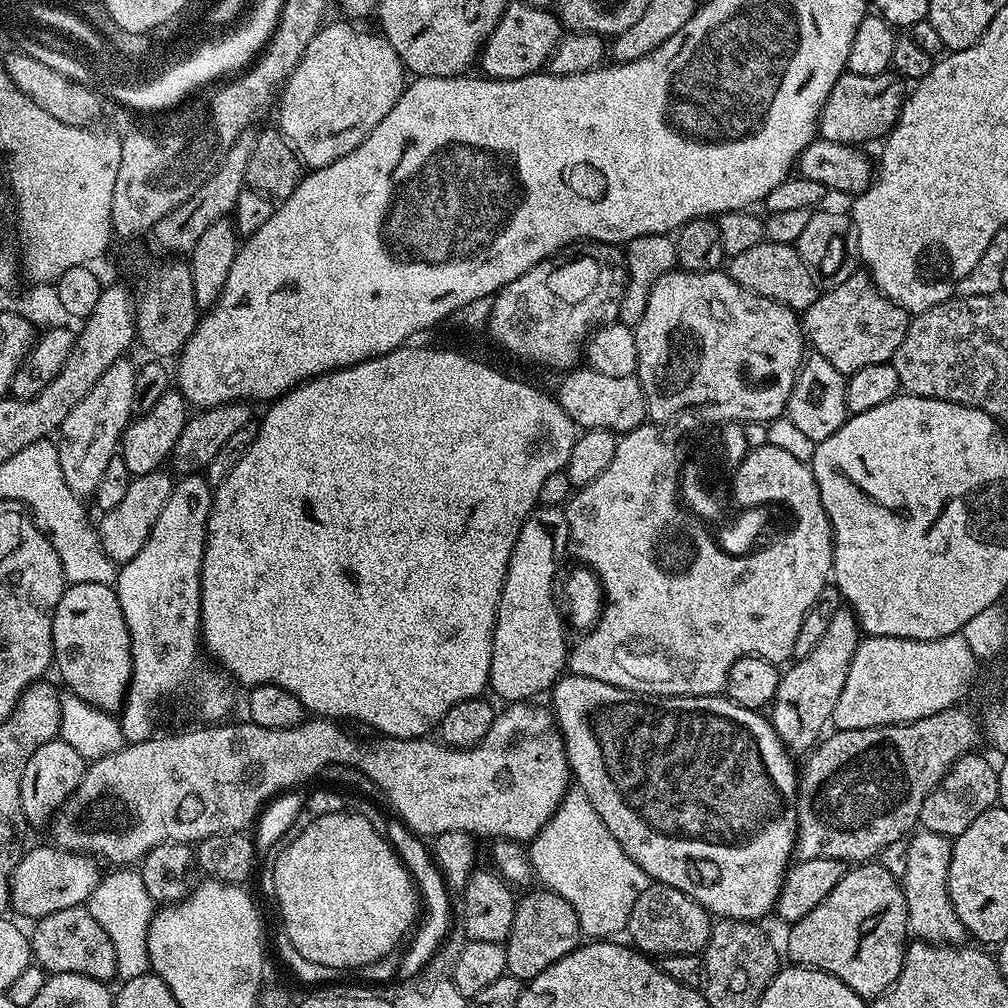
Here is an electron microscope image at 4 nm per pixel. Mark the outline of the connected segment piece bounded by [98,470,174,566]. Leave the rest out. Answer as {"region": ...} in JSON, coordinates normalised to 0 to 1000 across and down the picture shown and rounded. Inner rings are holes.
{"region":[[[163,466],[136,472],[129,478],[121,498],[117,498],[113,506],[104,508],[98,513],[100,515],[97,516],[99,544],[105,546],[105,550],[115,561],[129,558],[129,554],[133,554],[133,550],[137,550],[137,546],[145,542],[153,526],[153,518],[157,518],[157,510],[161,510],[161,502],[165,502],[165,494],[169,494],[172,479],[172,473]]]}

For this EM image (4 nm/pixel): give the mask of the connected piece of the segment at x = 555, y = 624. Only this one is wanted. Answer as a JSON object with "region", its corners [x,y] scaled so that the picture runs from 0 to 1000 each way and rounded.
{"region":[[[533,502],[529,504],[528,509],[522,514],[522,518],[518,518],[518,526],[514,526],[514,538],[510,538],[510,546],[506,550],[506,558],[504,559],[504,568],[500,574],[500,584],[496,590],[494,597],[494,605],[492,606],[492,620],[488,626],[488,652],[486,653],[486,673],[484,674],[484,683],[492,686],[494,689],[500,693],[500,696],[524,696],[535,687],[543,688],[548,680],[556,674],[562,663],[562,639],[560,643],[560,621],[561,616],[556,616],[556,607],[552,604],[552,591],[548,588],[548,582],[552,579],[552,566],[556,563],[556,555],[559,554],[560,548],[564,547],[565,537],[563,535],[563,513],[561,505],[556,502]]]}

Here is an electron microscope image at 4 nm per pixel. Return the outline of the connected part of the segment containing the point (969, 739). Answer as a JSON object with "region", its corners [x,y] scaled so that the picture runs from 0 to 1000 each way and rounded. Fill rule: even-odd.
{"region":[[[945,700],[931,708],[923,708],[923,712],[911,712],[898,718],[880,718],[855,724],[834,722],[826,725],[826,730],[818,729],[801,747],[802,755],[792,766],[789,844],[793,852],[827,851],[838,855],[865,855],[875,843],[894,836],[910,820],[915,796],[919,796],[942,760],[946,760],[950,752],[961,749],[968,737],[973,737],[974,726],[969,711],[967,714],[952,701]]]}

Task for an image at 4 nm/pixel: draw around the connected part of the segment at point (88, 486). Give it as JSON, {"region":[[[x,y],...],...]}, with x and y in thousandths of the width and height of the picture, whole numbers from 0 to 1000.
{"region":[[[127,355],[115,357],[113,363],[97,375],[89,391],[85,391],[69,411],[65,411],[65,419],[62,419],[58,427],[62,474],[65,474],[65,482],[69,482],[75,492],[90,493],[101,474],[101,466],[105,466],[105,461],[116,451],[119,435],[133,413],[131,400],[135,367],[136,362],[130,361]]]}

